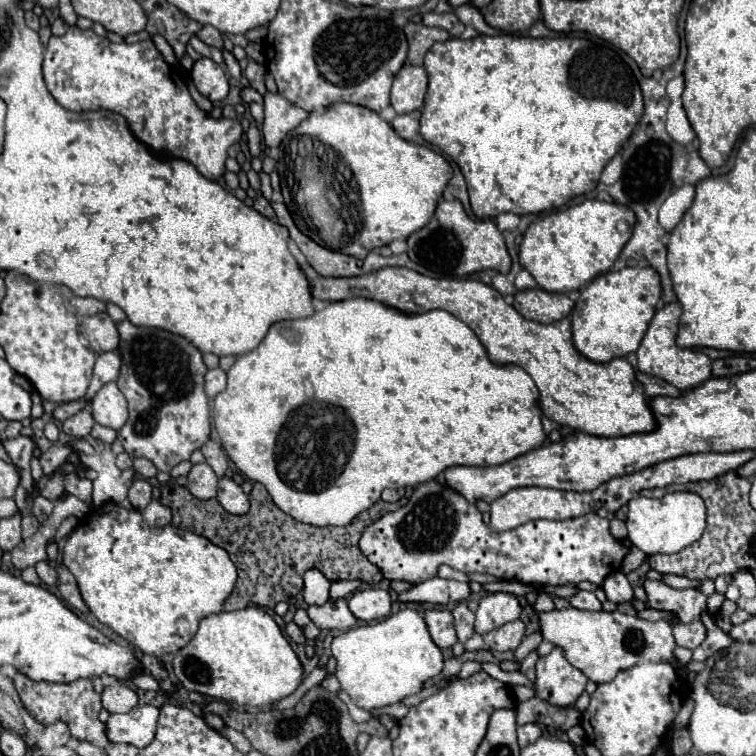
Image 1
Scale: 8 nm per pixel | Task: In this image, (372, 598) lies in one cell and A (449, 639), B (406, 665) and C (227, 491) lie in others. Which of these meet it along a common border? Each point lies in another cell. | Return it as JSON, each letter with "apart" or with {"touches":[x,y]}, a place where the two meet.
{"A":"apart","B":{"touches":[377,620]},"C":"apart"}

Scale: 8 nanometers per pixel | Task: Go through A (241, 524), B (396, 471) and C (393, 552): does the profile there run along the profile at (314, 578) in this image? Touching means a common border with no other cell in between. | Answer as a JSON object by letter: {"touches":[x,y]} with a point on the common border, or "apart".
{"A":{"touches":[319,571]},"B":"apart","C":"apart"}

